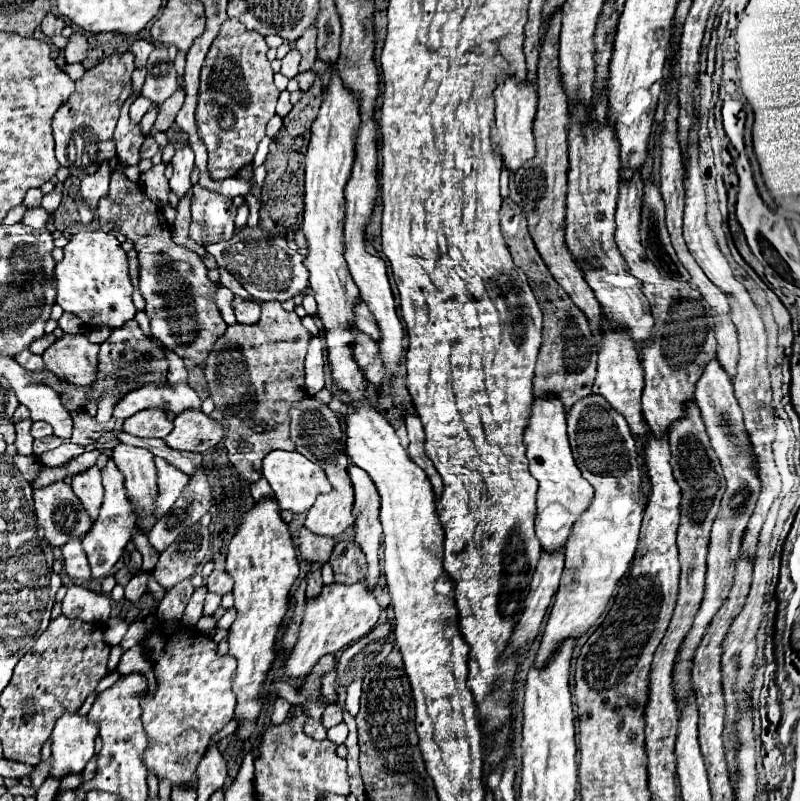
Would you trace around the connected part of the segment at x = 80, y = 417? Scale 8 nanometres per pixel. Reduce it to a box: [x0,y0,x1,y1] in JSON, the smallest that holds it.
[70,408,106,446]

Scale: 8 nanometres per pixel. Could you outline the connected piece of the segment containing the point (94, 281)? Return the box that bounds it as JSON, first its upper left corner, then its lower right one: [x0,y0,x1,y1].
[56,230,136,328]

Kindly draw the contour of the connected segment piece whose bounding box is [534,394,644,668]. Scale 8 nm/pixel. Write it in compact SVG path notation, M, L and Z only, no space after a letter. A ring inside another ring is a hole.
M590 394L588 398L576 402L576 406L568 414L568 436L574 460L584 474L584 478L594 486L594 500L592 506L580 516L580 522L572 528L572 538L566 546L566 566L562 572L562 582L556 592L556 600L546 624L546 630L542 634L542 644L536 654L536 668L546 666L552 654L564 644L568 638L580 638L584 636L600 618L600 614L606 610L610 598L614 596L614 588L618 586L620 578L628 574L630 562L636 552L636 542L640 534L640 522L642 522L642 492L640 492L640 454L636 454L636 440L632 438L632 432L628 430L624 418L604 402L598 394Z

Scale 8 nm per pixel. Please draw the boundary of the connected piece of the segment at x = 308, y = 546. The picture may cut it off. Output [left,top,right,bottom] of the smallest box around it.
[300,528,334,564]

